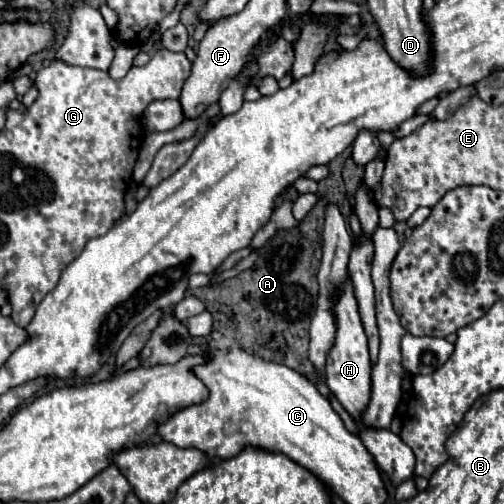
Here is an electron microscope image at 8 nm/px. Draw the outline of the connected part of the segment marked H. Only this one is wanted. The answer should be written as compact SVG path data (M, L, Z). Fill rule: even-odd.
M351 281L345 285L345 293L337 301L337 339L333 345L333 351L329 353L329 363L327 363L327 385L331 393L337 397L337 401L345 407L345 411L359 421L363 411L369 405L371 399L371 359L369 359L369 349L367 349L367 337L361 325L361 317L357 311L357 301L351 289Z

